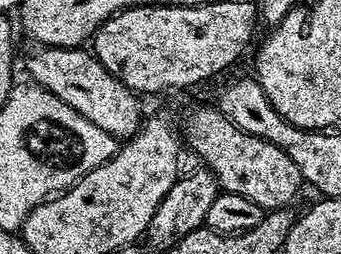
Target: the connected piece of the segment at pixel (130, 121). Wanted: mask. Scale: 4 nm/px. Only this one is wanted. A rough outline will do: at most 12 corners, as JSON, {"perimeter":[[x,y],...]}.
{"perimeter":[[39,46],[28,77],[110,136],[139,131],[140,97],[94,51]]}

